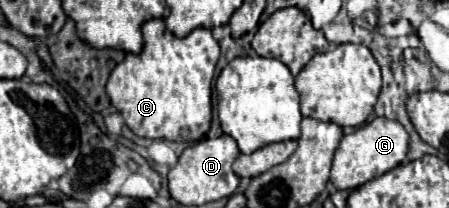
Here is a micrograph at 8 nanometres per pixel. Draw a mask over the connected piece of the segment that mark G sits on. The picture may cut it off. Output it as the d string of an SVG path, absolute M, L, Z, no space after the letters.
M374 118L372 122L356 128L352 134L342 136L340 146L334 154L330 182L338 190L354 190L364 182L396 168L408 154L408 132L396 120L388 118Z

